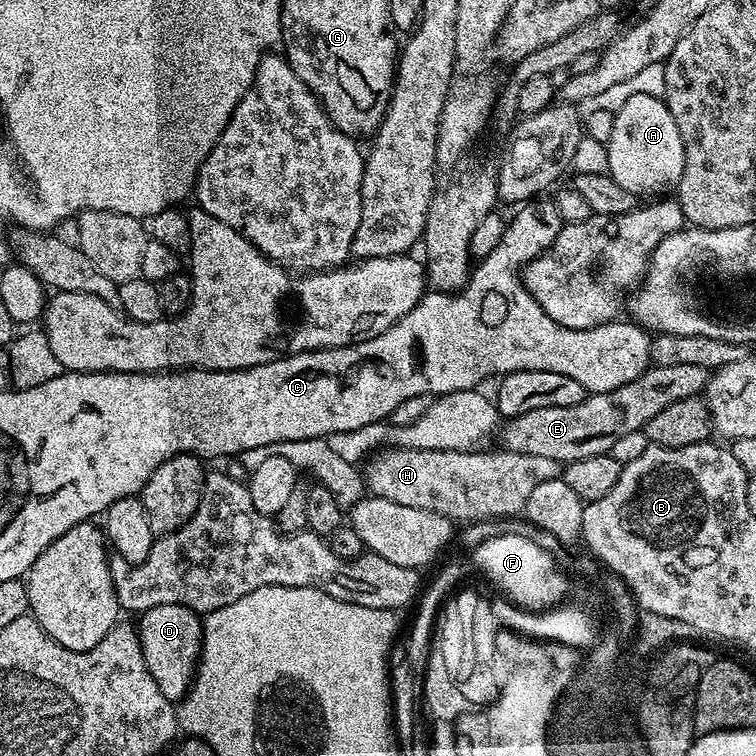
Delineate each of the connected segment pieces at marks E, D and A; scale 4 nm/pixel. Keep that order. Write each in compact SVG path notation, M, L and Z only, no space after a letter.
M649 366L634 382L609 392L591 393L578 406L542 406L542 410L526 410L526 414L511 417L503 425L503 447L518 454L554 458L562 466L582 458L609 455L618 438L641 431L666 406L700 396L708 386L709 375L709 369L702 366Z
M155 604L153 608L147 608L139 613L138 631L140 633L140 649L142 658L146 662L146 670L150 670L150 678L158 682L158 690L167 700L179 702L183 700L192 682L196 678L196 665L200 663L200 649L204 643L204 626L201 617L193 608L187 608L181 604Z
M634 95L619 109L610 130L608 145L608 174L623 189L637 196L666 194L679 184L685 169L685 148L678 126L661 97Z

